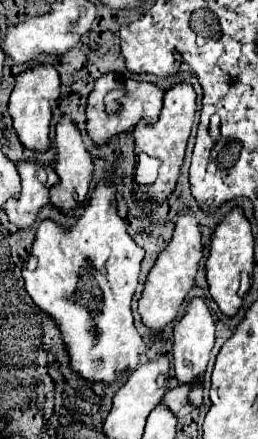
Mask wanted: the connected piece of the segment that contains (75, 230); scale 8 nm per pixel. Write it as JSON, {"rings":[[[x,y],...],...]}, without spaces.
{"rings":[[[111,177],[101,179],[91,193],[89,201],[83,207],[83,213],[77,217],[75,225],[63,227],[53,219],[43,219],[35,231],[31,255],[37,259],[37,265],[25,265],[21,275],[25,289],[31,295],[33,303],[47,311],[61,329],[67,353],[71,357],[71,369],[75,369],[87,381],[117,381],[121,373],[131,373],[139,365],[141,335],[133,327],[131,317],[131,297],[139,279],[139,265],[145,251],[129,237],[125,221],[117,213],[115,205],[117,187]]]}

